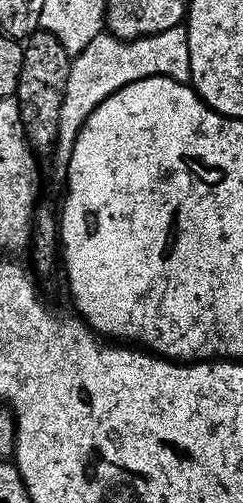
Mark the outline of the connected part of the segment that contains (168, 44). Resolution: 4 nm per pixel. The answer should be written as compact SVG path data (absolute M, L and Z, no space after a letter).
M183 25L176 26L170 32L155 34L149 38L139 38L137 42L121 42L107 32L102 32L88 48L78 57L78 72L80 68L80 114L81 119L86 120L104 101L114 96L122 88L126 88L135 82L141 82L147 78L173 78L176 82L185 84L192 81L192 69L190 68L190 44L188 43L188 31Z

